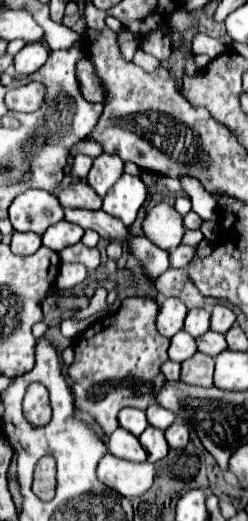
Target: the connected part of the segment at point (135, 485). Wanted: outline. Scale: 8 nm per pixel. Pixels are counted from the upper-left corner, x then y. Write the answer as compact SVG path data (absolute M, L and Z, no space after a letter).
M106 453L98 463L98 479L128 499L146 493L152 487L154 475L156 469L150 461L132 463Z

